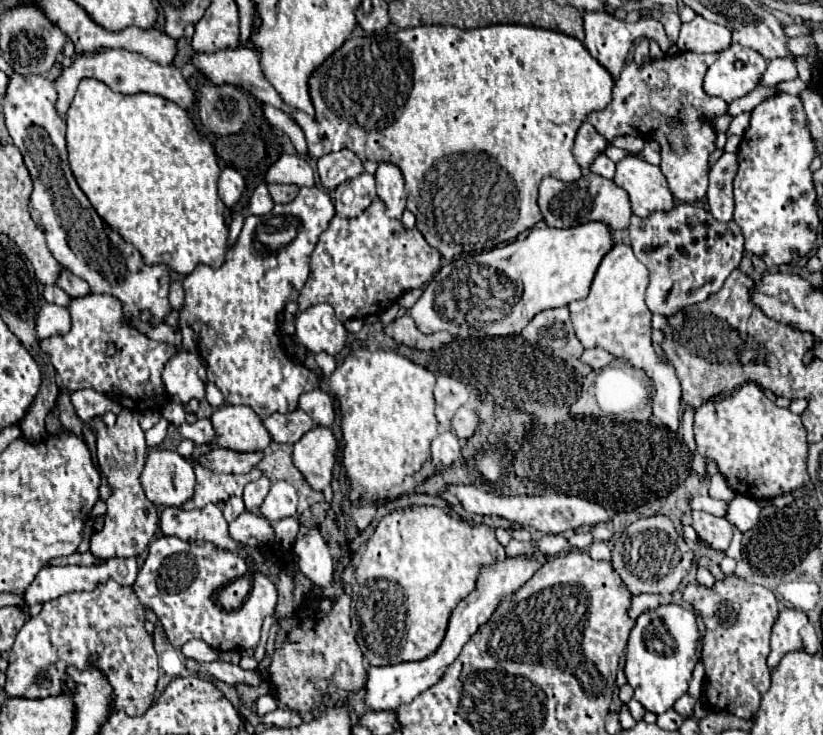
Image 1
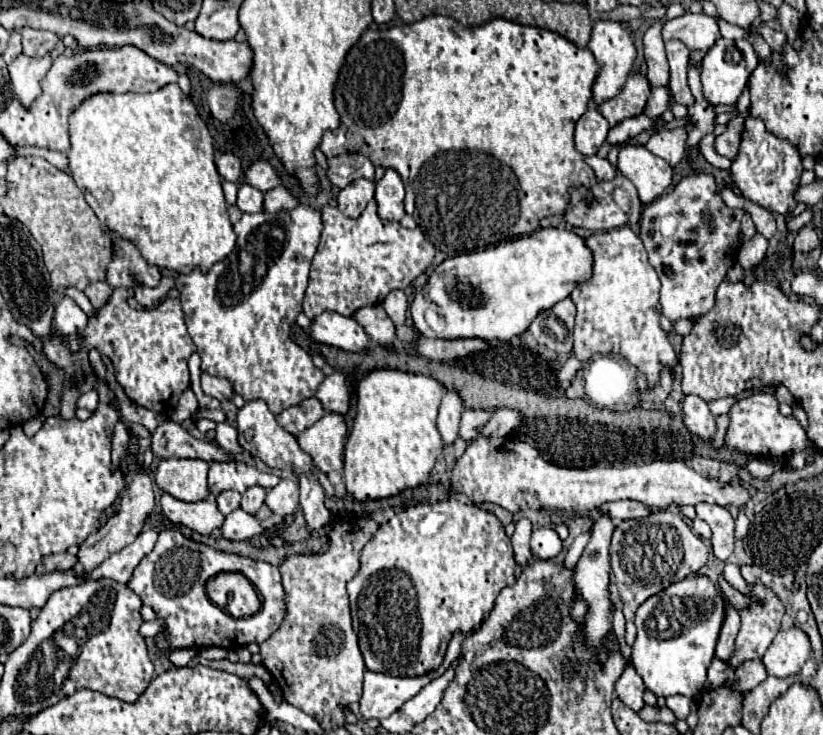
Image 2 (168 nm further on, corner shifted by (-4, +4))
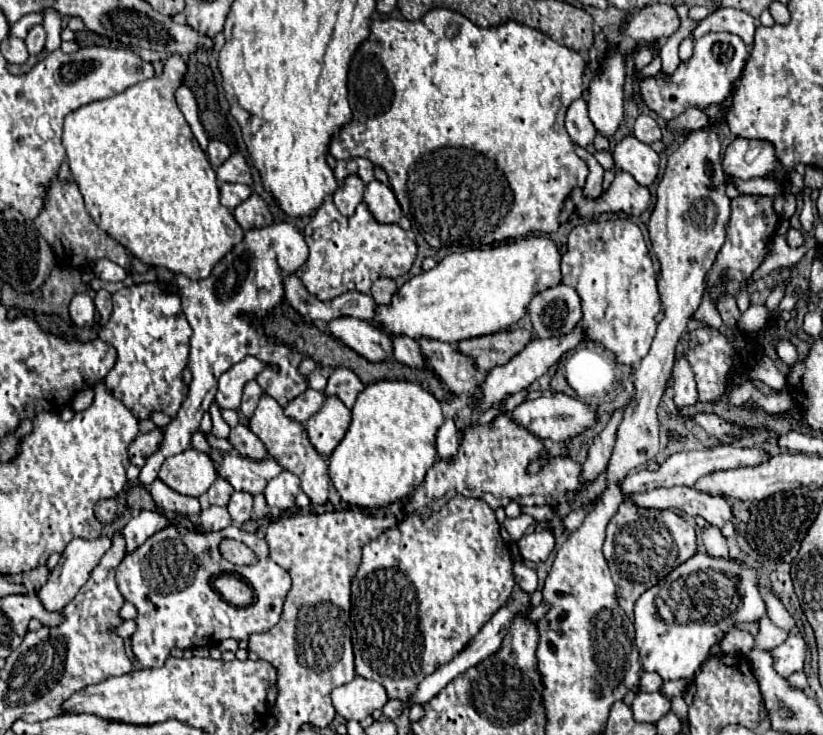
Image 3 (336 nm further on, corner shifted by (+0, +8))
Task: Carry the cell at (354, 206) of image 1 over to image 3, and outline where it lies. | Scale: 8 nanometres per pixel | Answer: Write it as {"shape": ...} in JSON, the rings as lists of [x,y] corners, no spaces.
{"shape":[[[349,175],[343,181],[339,181],[337,191],[333,193],[333,201],[339,213],[351,217],[357,205],[363,201],[363,191],[365,191],[365,183],[357,175]]]}

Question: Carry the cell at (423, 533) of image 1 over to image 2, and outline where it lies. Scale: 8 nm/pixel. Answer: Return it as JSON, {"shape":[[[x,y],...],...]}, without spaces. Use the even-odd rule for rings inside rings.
{"shape":[[[451,495],[445,501],[427,503],[427,505],[415,505],[415,507],[403,509],[401,513],[393,515],[387,523],[383,523],[379,527],[379,531],[375,533],[375,537],[363,547],[363,551],[361,551],[361,569],[347,583],[347,593],[349,593],[349,599],[351,599],[351,611],[355,611],[357,617],[359,617],[357,637],[359,637],[359,649],[361,649],[363,659],[365,659],[365,667],[369,671],[389,673],[389,675],[395,675],[395,677],[419,677],[421,673],[429,673],[429,671],[437,669],[441,665],[443,657],[445,657],[445,651],[447,651],[447,645],[449,645],[453,633],[461,631],[461,633],[469,635],[475,629],[479,629],[481,627],[481,621],[485,621],[485,617],[491,613],[499,591],[503,587],[507,587],[507,585],[513,585],[513,583],[515,583],[515,559],[513,559],[511,539],[505,535],[505,529],[503,529],[501,521],[491,511],[481,509],[475,503],[469,503],[469,505],[467,503],[461,503],[455,495]],[[427,513],[441,513],[445,517],[445,523],[439,527],[439,531],[435,535],[423,535],[419,531],[419,523],[427,517]]]}

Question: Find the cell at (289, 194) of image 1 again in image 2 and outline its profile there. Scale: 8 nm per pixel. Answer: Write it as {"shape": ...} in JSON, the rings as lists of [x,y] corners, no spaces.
{"shape":[[[277,187],[277,189],[269,189],[265,193],[265,201],[263,201],[263,209],[267,213],[279,213],[281,209],[293,209],[297,205],[295,197],[285,189],[285,187]]]}

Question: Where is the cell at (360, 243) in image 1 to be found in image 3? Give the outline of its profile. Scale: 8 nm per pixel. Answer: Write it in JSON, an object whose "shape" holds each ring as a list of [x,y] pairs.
{"shape":[[[325,199],[305,227],[305,241],[309,245],[309,259],[297,275],[319,301],[331,301],[349,291],[367,295],[377,279],[397,279],[409,273],[417,257],[415,233],[401,229],[397,223],[385,225],[375,221],[365,203],[357,207],[355,215],[345,217],[335,209],[331,199]]]}

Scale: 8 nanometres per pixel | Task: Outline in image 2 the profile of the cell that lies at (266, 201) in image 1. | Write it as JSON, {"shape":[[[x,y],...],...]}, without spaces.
{"shape":[[[243,183],[237,191],[237,209],[241,213],[261,213],[263,211],[263,193]]]}

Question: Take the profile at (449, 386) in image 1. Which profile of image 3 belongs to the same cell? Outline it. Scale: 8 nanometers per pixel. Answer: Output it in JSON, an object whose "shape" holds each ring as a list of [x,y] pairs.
{"shape":[[[447,417],[437,431],[437,455],[449,461],[451,457],[457,455],[457,447],[459,447],[459,437],[457,437],[455,423],[451,417]]]}

